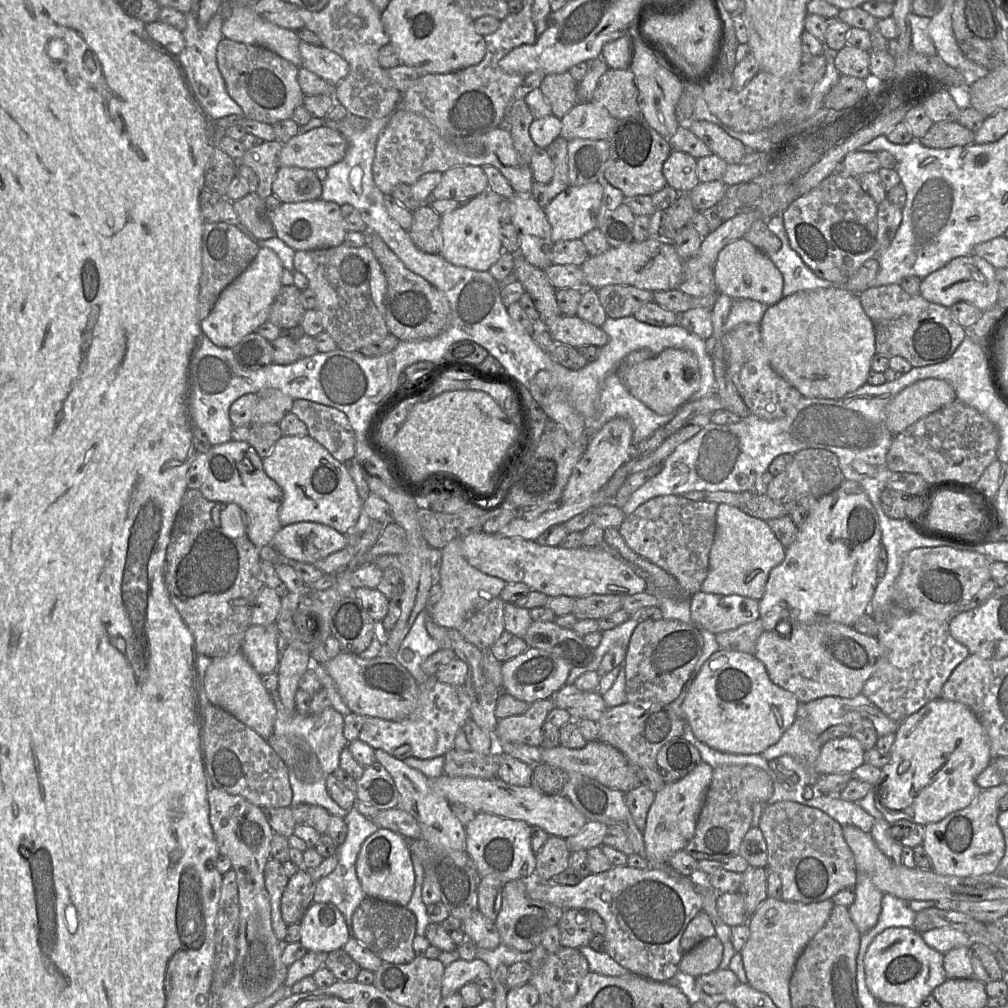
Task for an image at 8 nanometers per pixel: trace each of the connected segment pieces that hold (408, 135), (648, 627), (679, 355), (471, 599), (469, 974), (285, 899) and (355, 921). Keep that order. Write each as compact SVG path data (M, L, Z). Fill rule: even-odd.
M397 107L378 136L372 172L376 186L387 195L392 194L399 184L412 185L426 173L444 173L458 165L494 166L509 181L515 193L532 195L531 168L515 150L508 129L499 127L476 137L445 139L427 118Z
M676 620L639 621L624 660L626 702L650 707L670 705L682 692L703 650L703 637L698 625Z
M668 348L642 362L624 367L618 365L618 376L627 391L659 415L681 408L700 386L700 369L696 356L690 351Z
M456 537L441 549L439 585L442 596L430 609L430 617L438 626L458 629L472 613L499 597L506 584L504 580L485 574L470 565L464 556L461 537Z
M459 958L445 966L441 989L442 998L458 993L469 982L489 978L491 974L489 965L484 961L477 958L465 961Z
M305 868L290 877L280 902L281 916L287 926L298 923L313 903L316 883Z
M365 897L352 915L352 938L368 948L384 963L408 964L416 957L413 939L416 936L416 917L404 906Z

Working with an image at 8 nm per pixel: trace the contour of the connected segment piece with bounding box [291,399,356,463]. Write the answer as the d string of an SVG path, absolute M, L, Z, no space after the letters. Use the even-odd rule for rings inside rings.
M294 399L291 413L306 425L308 435L336 460L344 463L355 456L355 432L342 411L305 399Z

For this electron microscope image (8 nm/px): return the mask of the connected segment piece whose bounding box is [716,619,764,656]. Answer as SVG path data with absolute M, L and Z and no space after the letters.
M757 619L737 629L717 634L716 641L720 650L742 652L755 656L756 643L763 632L762 622Z

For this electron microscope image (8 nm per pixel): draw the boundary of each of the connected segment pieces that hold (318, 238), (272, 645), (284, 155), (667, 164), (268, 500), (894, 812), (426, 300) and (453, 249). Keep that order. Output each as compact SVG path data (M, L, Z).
M322 198L311 201L282 203L277 210L270 212L270 220L275 228L276 236L295 251L339 246L344 243L348 233L345 229L341 206L335 202L325 201Z
M275 623L251 625L244 636L241 652L260 675L276 672L280 660L277 649L279 631Z
M326 126L299 133L283 143L279 154L279 168L299 167L310 170L328 169L346 155L345 136Z
M672 150L663 164L662 172L668 186L679 193L688 193L700 183L697 177L697 159L682 151Z
M230 440L211 446L206 452L204 480L199 490L207 500L238 505L246 516L247 536L257 548L270 545L282 527L278 517L282 490L265 473L262 459L247 441Z
M941 697L927 703L899 724L890 754L890 762L881 769L874 785L875 805L889 824L907 820L922 826L939 822L972 804L982 791L976 779L994 758L988 736L975 714L966 705Z
M369 233L369 246L387 280L385 320L389 333L399 341L427 340L440 335L449 325L451 317L450 304L444 293L409 270L378 235Z
M489 189L469 202L441 216L443 235L441 254L449 263L477 271L487 271L500 258L503 247L500 238L499 202L502 199Z

